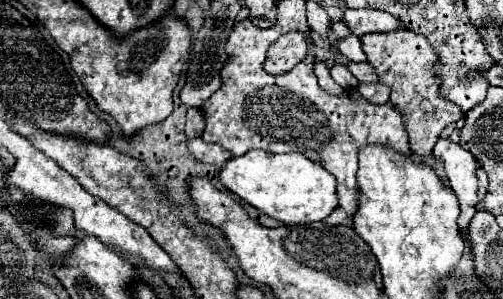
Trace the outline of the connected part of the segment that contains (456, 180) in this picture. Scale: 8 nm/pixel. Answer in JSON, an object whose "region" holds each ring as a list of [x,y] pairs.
{"region":[[[439,138],[435,148],[433,148],[433,156],[437,160],[443,162],[449,184],[453,188],[453,192],[459,198],[461,204],[461,216],[459,216],[459,224],[461,230],[467,230],[469,220],[473,218],[473,214],[477,212],[477,170],[479,170],[479,162],[475,160],[475,156],[471,152],[467,152],[465,148],[461,148],[461,144],[455,144],[451,140],[443,140]]]}

